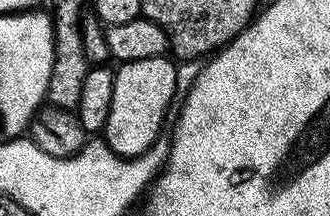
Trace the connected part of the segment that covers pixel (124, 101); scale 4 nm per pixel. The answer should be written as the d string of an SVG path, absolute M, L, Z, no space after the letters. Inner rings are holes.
M166 55L117 64L112 85L112 109L108 109L104 142L121 159L135 159L159 142L158 134L166 123L166 114L178 91L178 71L174 66L175 60Z

